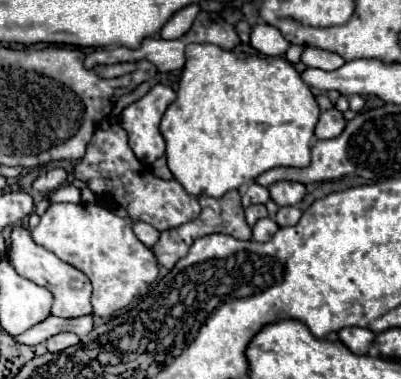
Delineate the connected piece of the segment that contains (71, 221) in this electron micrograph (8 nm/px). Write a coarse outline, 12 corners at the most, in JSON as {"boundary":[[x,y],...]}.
{"boundary":[[51,204],[31,238],[93,284],[111,318],[149,290],[155,252],[99,204]]}

